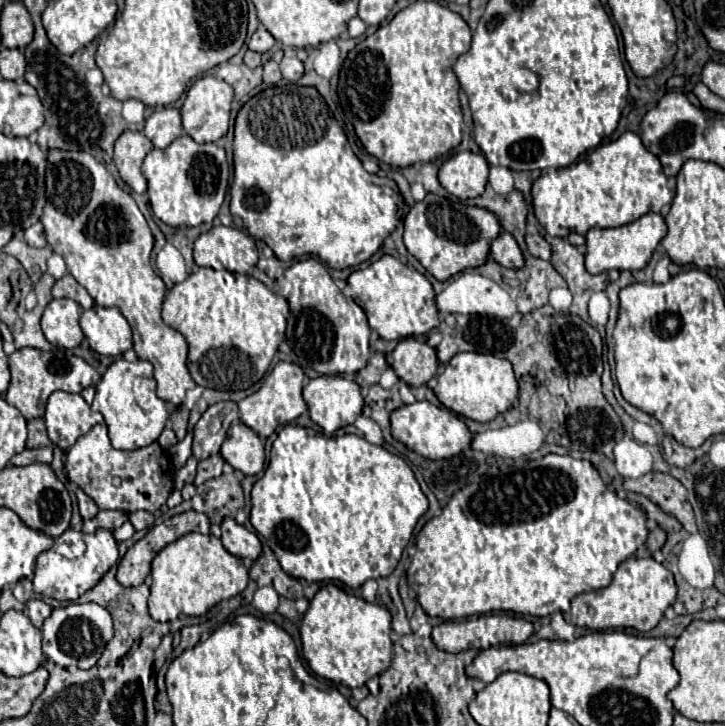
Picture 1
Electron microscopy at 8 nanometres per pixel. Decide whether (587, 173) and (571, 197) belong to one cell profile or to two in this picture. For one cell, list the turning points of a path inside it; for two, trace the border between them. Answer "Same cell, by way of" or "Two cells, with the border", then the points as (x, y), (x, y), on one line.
Same cell, by way of (575, 191)

